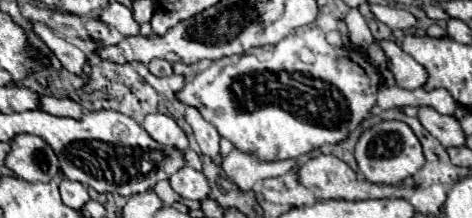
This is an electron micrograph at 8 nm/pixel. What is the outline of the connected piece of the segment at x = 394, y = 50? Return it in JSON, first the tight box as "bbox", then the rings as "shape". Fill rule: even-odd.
{"bbox":[378,39,428,89],"shape":[[[384,39],[378,41],[378,45],[384,49],[386,57],[388,57],[388,65],[396,77],[398,87],[402,89],[418,89],[424,85],[424,79],[428,75],[424,75],[424,67],[420,67],[420,63],[416,63],[410,55],[406,55],[394,41]]]}

